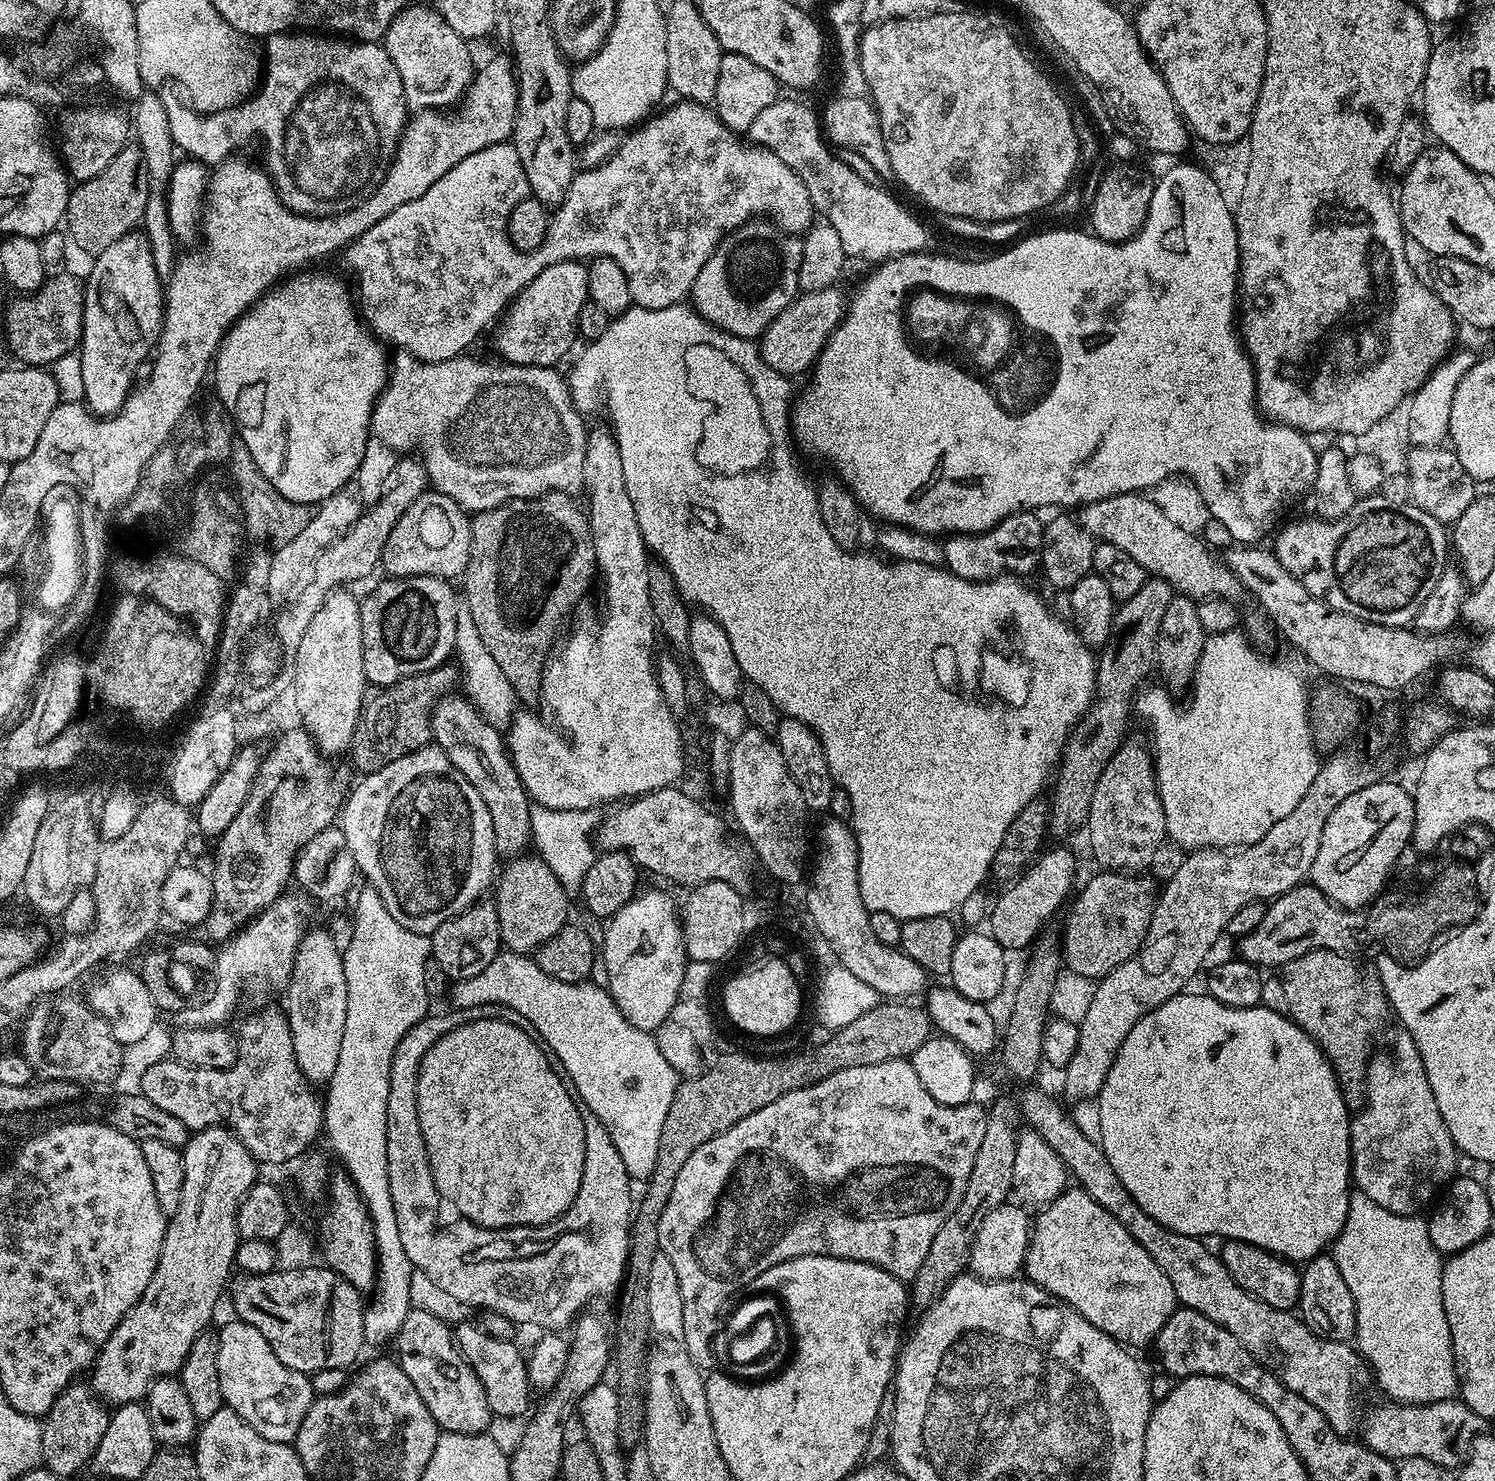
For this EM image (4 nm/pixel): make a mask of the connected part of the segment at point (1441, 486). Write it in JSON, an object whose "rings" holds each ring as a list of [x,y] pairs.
{"rings":[[[1448,446],[1410,447],[1407,455],[1407,478],[1412,487],[1411,503],[1426,510],[1426,514],[1445,526],[1451,526],[1458,518],[1462,518],[1466,506],[1470,506],[1470,502],[1474,502],[1478,494],[1477,481],[1472,480],[1466,470],[1462,470],[1462,462],[1458,462],[1456,453]]]}

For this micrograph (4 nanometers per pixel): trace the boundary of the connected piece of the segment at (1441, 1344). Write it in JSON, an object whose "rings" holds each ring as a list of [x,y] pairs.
{"rings":[[[1359,1190],[1348,1197],[1348,1213],[1342,1230],[1330,1248],[1338,1271],[1354,1298],[1356,1311],[1355,1347],[1364,1357],[1376,1380],[1393,1401],[1402,1404],[1433,1404],[1457,1395],[1456,1361],[1452,1359],[1450,1326],[1442,1306],[1442,1274],[1445,1257],[1430,1242],[1428,1221],[1423,1215],[1403,1216],[1378,1206]]]}

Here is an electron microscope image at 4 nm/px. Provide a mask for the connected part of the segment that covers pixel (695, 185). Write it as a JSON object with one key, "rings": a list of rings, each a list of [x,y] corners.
{"rings":[[[685,99],[676,103],[678,104],[670,105],[665,112],[657,111],[651,118],[645,119],[638,127],[629,131],[625,135],[629,136],[625,140],[621,139],[616,145],[616,151],[608,159],[603,160],[597,168],[584,168],[577,171],[570,190],[564,196],[563,204],[551,213],[546,246],[533,252],[516,251],[508,234],[484,232],[484,227],[480,224],[482,209],[476,205],[476,188],[492,188],[496,185],[496,151],[499,150],[501,145],[495,144],[486,150],[478,150],[474,154],[470,154],[470,158],[462,158],[462,162],[458,162],[458,166],[454,166],[454,170],[442,174],[442,178],[438,178],[438,182],[434,182],[434,186],[430,186],[430,190],[426,190],[426,194],[422,194],[422,198],[414,198],[410,202],[406,202],[406,206],[398,206],[398,210],[390,210],[390,214],[386,214],[386,218],[382,218],[379,224],[370,226],[370,230],[366,230],[366,234],[362,234],[358,239],[353,240],[347,248],[343,249],[344,264],[356,275],[357,288],[354,288],[354,292],[358,297],[358,308],[362,313],[364,323],[372,329],[372,333],[381,341],[387,342],[389,345],[392,343],[393,349],[408,352],[414,358],[426,362],[442,362],[455,356],[465,355],[471,349],[468,347],[488,327],[491,329],[501,319],[502,313],[516,299],[516,295],[546,266],[554,266],[560,260],[584,262],[589,258],[598,256],[614,258],[614,262],[618,262],[618,266],[622,266],[622,270],[626,274],[626,282],[630,282],[630,294],[635,307],[665,308],[681,303],[691,293],[694,278],[698,278],[698,274],[702,274],[702,266],[706,266],[710,254],[714,254],[716,247],[735,228],[741,228],[743,224],[757,218],[771,220],[777,228],[780,228],[786,234],[804,234],[807,233],[809,228],[813,227],[818,213],[816,207],[810,202],[810,193],[806,191],[806,182],[802,182],[802,178],[798,178],[798,174],[794,174],[794,170],[790,170],[790,166],[786,166],[786,162],[782,162],[782,158],[778,158],[778,154],[774,154],[769,148],[761,148],[759,144],[745,142],[737,133],[721,122],[720,117],[707,103],[696,103]]]}

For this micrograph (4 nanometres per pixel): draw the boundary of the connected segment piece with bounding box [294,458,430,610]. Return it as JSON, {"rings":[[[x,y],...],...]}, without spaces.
{"rings":[[[400,458],[393,463],[391,483],[381,492],[379,500],[365,511],[360,520],[341,540],[334,542],[327,552],[312,566],[310,581],[312,584],[303,585],[304,593],[295,597],[300,608],[315,608],[319,610],[322,602],[337,587],[339,580],[364,580],[381,563],[384,554],[384,543],[390,538],[390,530],[394,530],[394,522],[410,510],[410,506],[422,495],[429,491],[430,481],[424,462],[419,458]]]}

